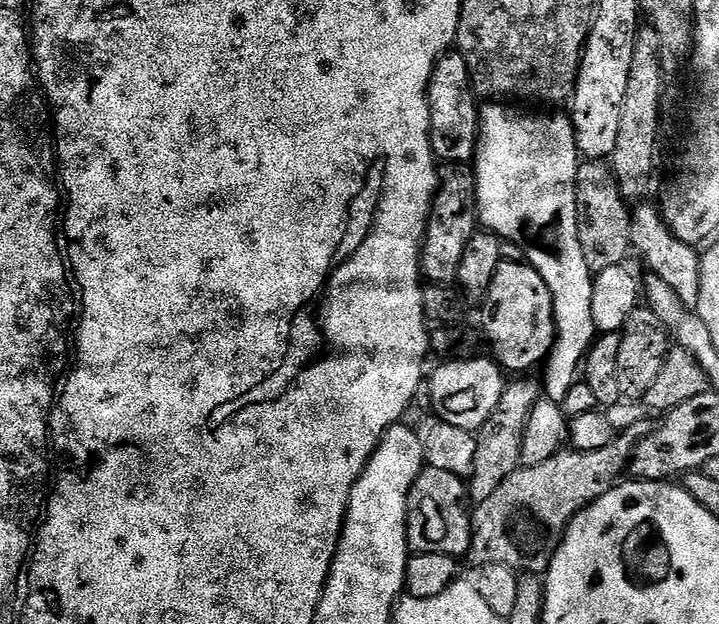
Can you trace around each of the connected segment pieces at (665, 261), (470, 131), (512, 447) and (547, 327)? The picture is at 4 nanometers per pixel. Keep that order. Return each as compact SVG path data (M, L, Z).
M640 202L631 209L632 213L632 247L642 259L648 263L647 271L657 276L682 298L682 302L695 306L700 294L700 257L701 253L695 247L679 240L668 228L661 209L650 204Z
M449 51L437 60L428 83L428 101L432 123L432 153L436 155L437 161L444 164L468 164L475 157L476 144L480 141L480 108L478 97L472 90L472 79L466 66L466 58L462 58L459 51Z
M532 378L513 379L516 381L513 384L511 381L505 387L494 414L490 414L490 418L486 418L484 425L476 432L478 451L474 453L472 475L466 480L468 495L473 505L486 502L486 498L492 497L498 490L498 486L502 486L502 482L506 482L506 478L510 478L510 474L514 474L516 469L521 467L520 459L526 424L530 418L530 412L542 398L541 385L537 381L535 384L528 379Z
M500 264L482 307L484 328L492 339L491 355L505 373L528 374L535 364L543 365L556 341L554 302L546 282L542 282L531 264Z

